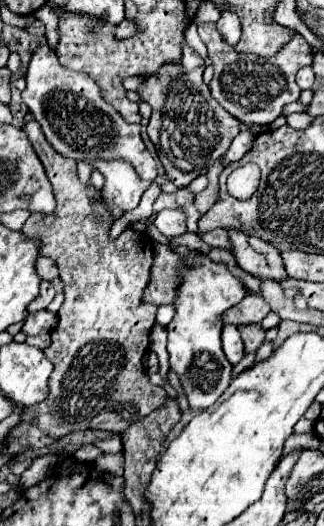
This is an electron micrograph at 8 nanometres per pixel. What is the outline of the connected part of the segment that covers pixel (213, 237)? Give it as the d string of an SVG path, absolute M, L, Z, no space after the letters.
M216 229L216 231L210 231L210 233L202 235L202 241L208 243L210 247L222 247L222 249L232 251L232 241L230 241L228 229Z

